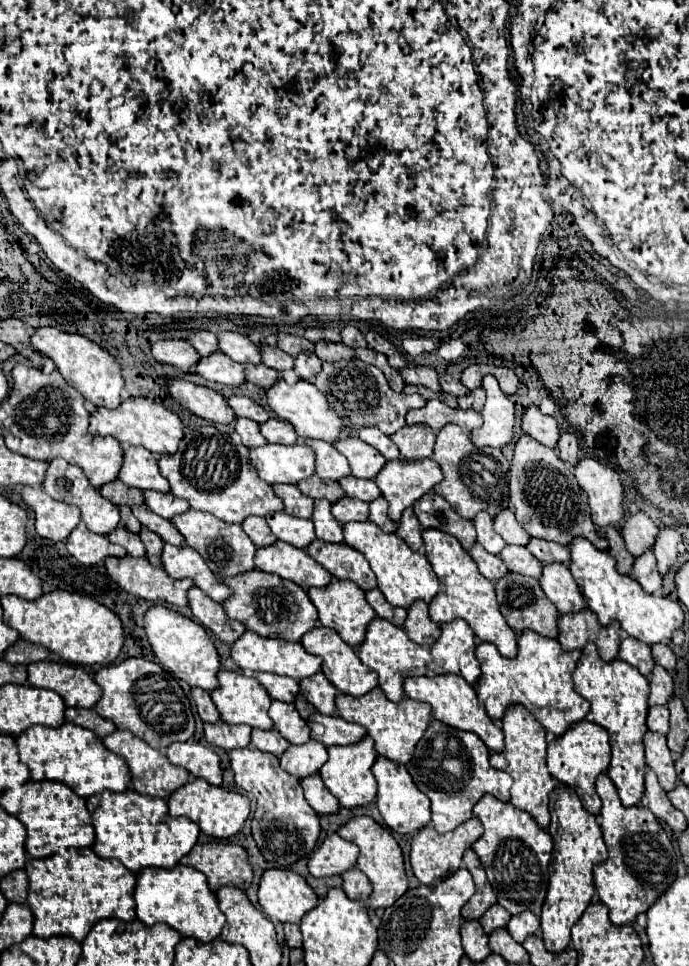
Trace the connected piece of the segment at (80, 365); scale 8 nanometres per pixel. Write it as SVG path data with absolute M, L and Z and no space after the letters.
M39 328L33 336L31 336L31 344L45 356L49 356L57 370L61 372L61 376L67 380L67 384L71 384L73 388L77 388L85 400L89 400L93 406L103 406L103 408L117 408L121 404L121 392L125 386L125 380L121 376L121 366L119 362L107 354L99 344L87 340L85 336L79 334L67 334L67 332L59 332L57 328Z

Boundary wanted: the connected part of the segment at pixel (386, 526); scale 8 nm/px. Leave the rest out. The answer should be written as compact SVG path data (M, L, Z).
M377 498L371 502L371 522L375 522L383 532L395 532L397 524L387 516L387 500L385 498Z

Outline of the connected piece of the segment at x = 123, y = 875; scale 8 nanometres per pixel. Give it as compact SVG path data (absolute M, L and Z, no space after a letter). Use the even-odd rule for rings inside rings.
M93 846L83 850L61 848L49 858L31 858L25 866L29 878L27 906L35 916L33 934L37 938L71 936L83 942L87 932L103 918L117 918L123 922L135 920L135 872L127 870L119 860L105 860L95 856Z

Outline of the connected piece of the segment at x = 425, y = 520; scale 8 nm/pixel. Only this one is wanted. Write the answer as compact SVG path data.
M429 492L413 506L413 510L423 528L435 528L455 536L467 552L471 550L471 544L477 542L473 522L461 518L455 512L455 508L447 500L443 500L439 494Z

